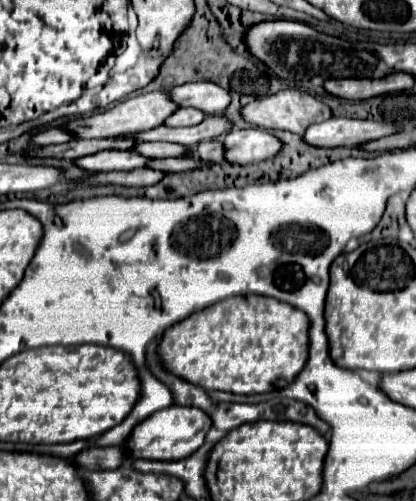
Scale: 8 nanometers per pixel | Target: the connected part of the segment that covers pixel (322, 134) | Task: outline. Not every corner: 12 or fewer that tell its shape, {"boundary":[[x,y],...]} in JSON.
{"boundary":[[333,117],[311,125],[315,147],[357,147],[397,133],[391,123]]}

